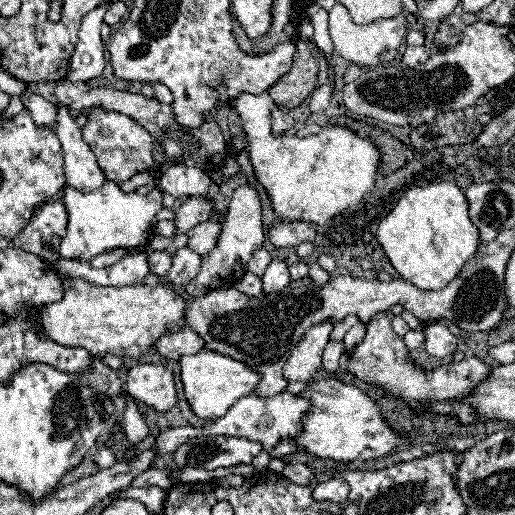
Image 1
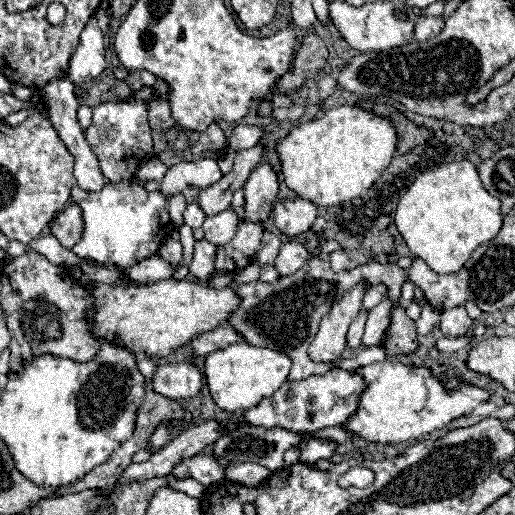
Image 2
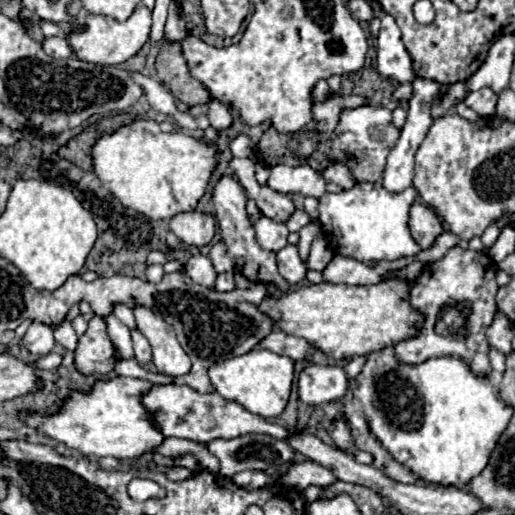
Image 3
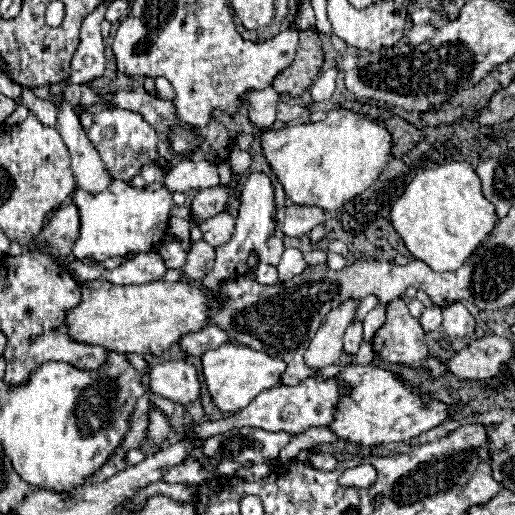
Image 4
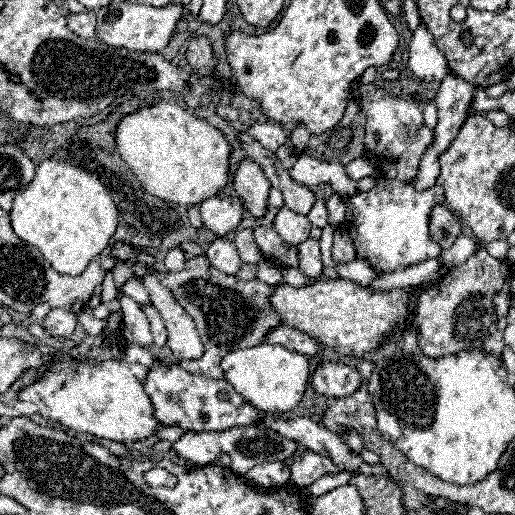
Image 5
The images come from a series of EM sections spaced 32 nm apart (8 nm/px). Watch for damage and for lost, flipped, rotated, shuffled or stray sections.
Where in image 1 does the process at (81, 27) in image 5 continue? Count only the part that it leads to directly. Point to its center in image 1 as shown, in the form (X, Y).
(421, 54)

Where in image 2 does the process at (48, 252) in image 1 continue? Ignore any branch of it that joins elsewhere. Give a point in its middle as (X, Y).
(69, 227)

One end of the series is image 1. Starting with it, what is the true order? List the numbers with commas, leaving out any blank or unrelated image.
1, 4, 3, 2, 5

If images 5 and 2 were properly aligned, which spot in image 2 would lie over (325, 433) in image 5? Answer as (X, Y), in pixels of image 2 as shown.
(189, 433)

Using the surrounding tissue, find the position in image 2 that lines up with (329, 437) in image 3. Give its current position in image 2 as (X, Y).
(171, 434)

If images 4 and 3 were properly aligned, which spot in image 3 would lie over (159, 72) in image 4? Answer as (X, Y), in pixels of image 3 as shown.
(323, 75)

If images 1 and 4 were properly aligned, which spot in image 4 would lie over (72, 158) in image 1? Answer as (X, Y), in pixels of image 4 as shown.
(80, 160)

